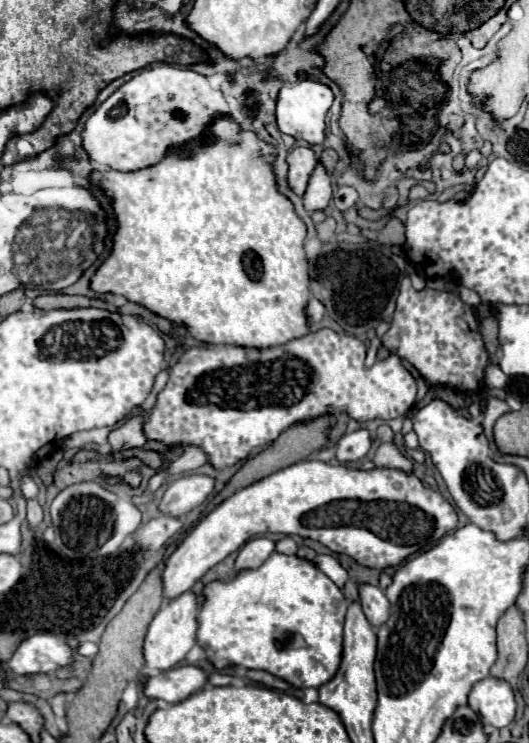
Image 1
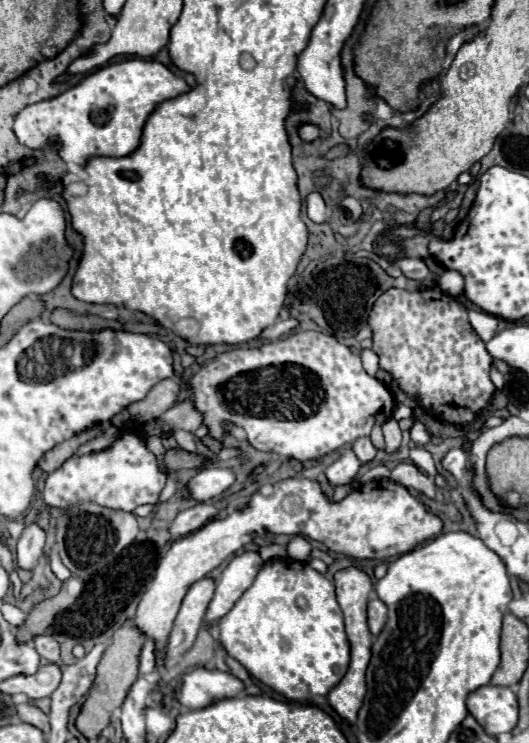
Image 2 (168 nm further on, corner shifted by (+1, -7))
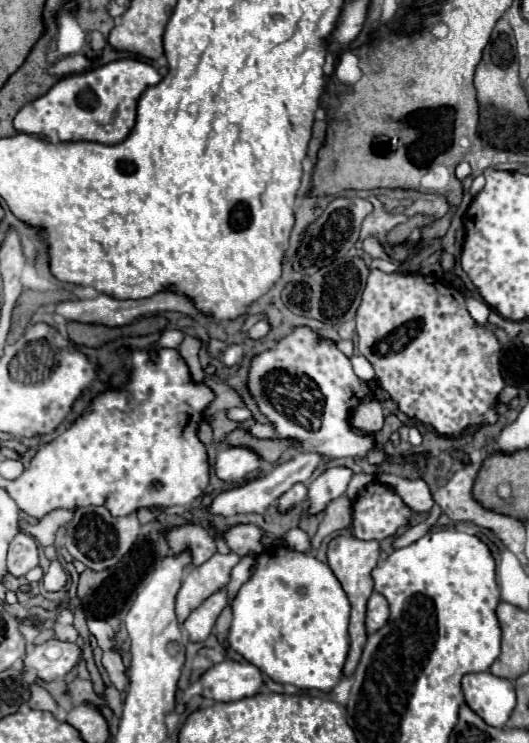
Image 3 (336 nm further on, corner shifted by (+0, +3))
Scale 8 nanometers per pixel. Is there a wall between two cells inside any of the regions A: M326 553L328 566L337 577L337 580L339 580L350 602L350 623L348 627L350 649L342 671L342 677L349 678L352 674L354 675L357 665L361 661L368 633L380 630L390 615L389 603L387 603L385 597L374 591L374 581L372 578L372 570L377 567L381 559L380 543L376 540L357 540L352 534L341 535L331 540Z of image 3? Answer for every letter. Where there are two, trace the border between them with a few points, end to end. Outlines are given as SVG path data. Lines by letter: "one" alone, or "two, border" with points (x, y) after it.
A: two, border (373, 590), (365, 606), (364, 624), (368, 632)

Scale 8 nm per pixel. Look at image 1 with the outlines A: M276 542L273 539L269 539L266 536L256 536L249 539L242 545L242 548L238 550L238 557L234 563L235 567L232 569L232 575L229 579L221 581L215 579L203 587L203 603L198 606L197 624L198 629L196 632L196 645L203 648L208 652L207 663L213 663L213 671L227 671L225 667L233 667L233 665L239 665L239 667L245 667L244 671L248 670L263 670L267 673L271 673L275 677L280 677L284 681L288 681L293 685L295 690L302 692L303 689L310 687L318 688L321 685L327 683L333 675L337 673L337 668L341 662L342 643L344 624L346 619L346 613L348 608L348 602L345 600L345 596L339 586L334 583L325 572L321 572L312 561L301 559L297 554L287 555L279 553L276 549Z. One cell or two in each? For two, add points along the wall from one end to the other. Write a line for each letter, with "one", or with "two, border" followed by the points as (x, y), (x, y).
A: two, border (276, 550), (258, 566), (237, 570), (232, 575)

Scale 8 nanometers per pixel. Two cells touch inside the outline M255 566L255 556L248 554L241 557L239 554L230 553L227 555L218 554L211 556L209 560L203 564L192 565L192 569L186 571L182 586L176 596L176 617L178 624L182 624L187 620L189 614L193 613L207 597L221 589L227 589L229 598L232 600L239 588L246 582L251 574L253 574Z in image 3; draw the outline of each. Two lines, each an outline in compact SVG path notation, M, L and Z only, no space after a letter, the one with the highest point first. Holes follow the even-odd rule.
M218 554L211 556L203 564L192 565L186 571L182 586L176 596L176 617L178 624L187 620L207 597L217 590L226 589L231 571L242 560L239 554Z
M248 554L242 557L242 560L236 564L231 571L230 580L226 586L229 598L232 600L239 588L246 582L251 574L253 574L255 566L255 556Z

